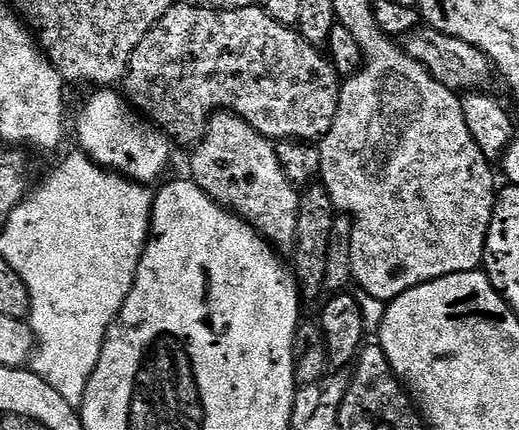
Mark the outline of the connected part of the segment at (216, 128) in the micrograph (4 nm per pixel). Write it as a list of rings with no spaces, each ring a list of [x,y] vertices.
[[[220,111],[207,120],[207,132],[203,138],[194,144],[191,155],[190,178],[211,199],[216,199],[222,207],[235,212],[240,219],[254,227],[268,243],[276,248],[294,248],[297,235],[297,221],[299,213],[300,192],[296,184],[283,171],[282,163],[278,159],[276,144],[267,136],[253,129],[240,115],[233,115],[229,111]]]

